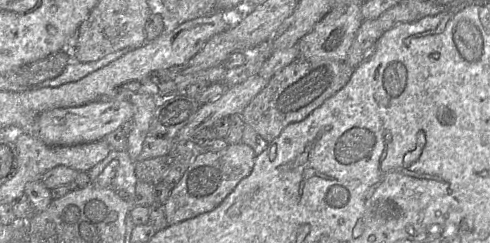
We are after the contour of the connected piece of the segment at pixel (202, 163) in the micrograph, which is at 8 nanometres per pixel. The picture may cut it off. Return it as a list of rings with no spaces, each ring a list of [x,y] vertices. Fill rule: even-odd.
[[[242,142],[228,145],[217,152],[197,152],[164,204],[167,223],[175,225],[219,206],[239,182],[251,174],[256,156],[254,150]]]

